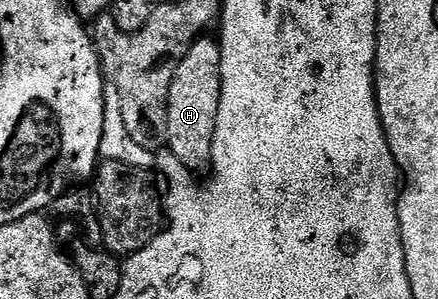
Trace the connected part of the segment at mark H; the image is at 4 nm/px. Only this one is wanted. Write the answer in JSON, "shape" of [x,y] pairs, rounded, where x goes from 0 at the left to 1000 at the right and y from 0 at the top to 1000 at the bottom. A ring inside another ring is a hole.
{"shape":[[[461,120],[441,140],[418,201],[404,211],[381,334],[381,502],[436,575],[479,552],[491,415],[500,388],[505,144],[493,124],[477,124]]]}

